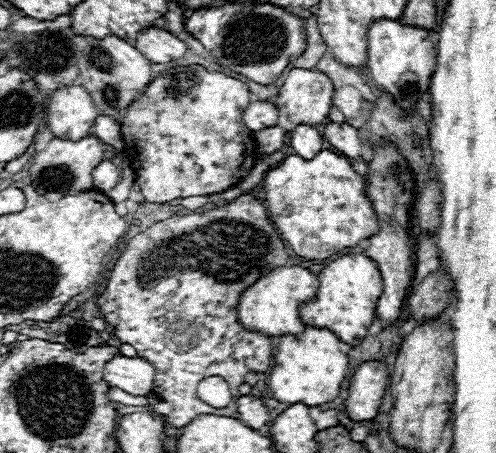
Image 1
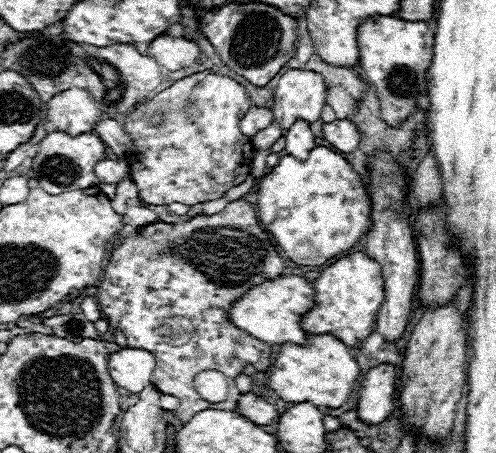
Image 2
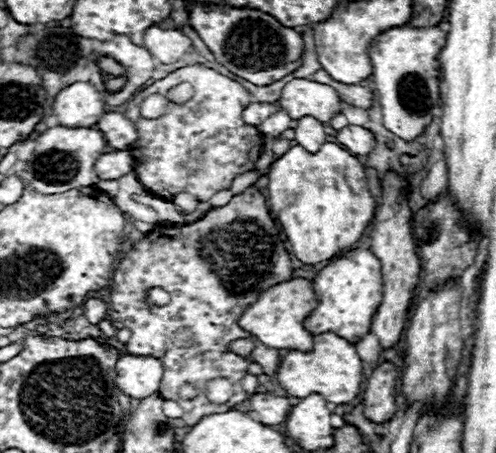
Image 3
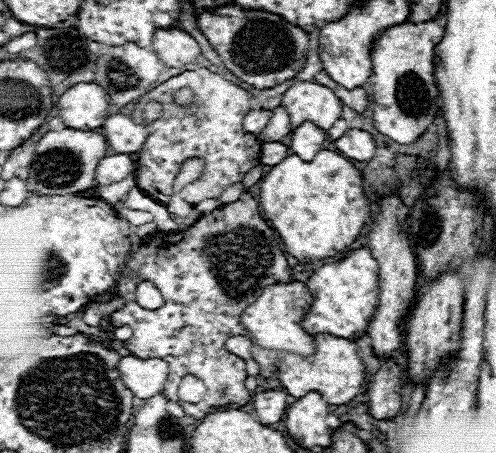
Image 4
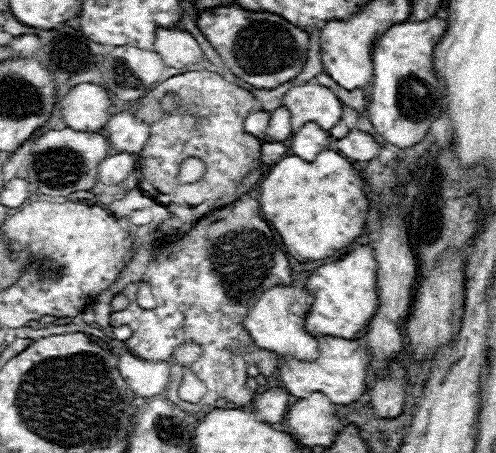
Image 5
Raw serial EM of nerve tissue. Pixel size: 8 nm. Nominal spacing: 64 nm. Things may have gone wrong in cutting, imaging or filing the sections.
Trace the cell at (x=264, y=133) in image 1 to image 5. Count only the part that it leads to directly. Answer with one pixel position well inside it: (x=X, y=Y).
(x=280, y=131)

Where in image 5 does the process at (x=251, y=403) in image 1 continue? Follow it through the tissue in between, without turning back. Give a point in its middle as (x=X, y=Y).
(x=273, y=406)

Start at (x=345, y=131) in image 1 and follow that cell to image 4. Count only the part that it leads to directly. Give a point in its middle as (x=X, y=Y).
(x=357, y=145)

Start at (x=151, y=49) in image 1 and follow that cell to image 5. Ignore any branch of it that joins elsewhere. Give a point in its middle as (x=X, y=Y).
(x=179, y=50)

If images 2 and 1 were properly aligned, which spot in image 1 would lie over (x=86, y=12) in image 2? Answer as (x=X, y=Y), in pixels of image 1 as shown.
(x=92, y=4)

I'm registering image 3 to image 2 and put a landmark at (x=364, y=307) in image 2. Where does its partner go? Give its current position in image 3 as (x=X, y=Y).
(x=364, y=304)

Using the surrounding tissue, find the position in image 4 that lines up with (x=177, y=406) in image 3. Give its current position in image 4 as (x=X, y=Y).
(x=181, y=406)

